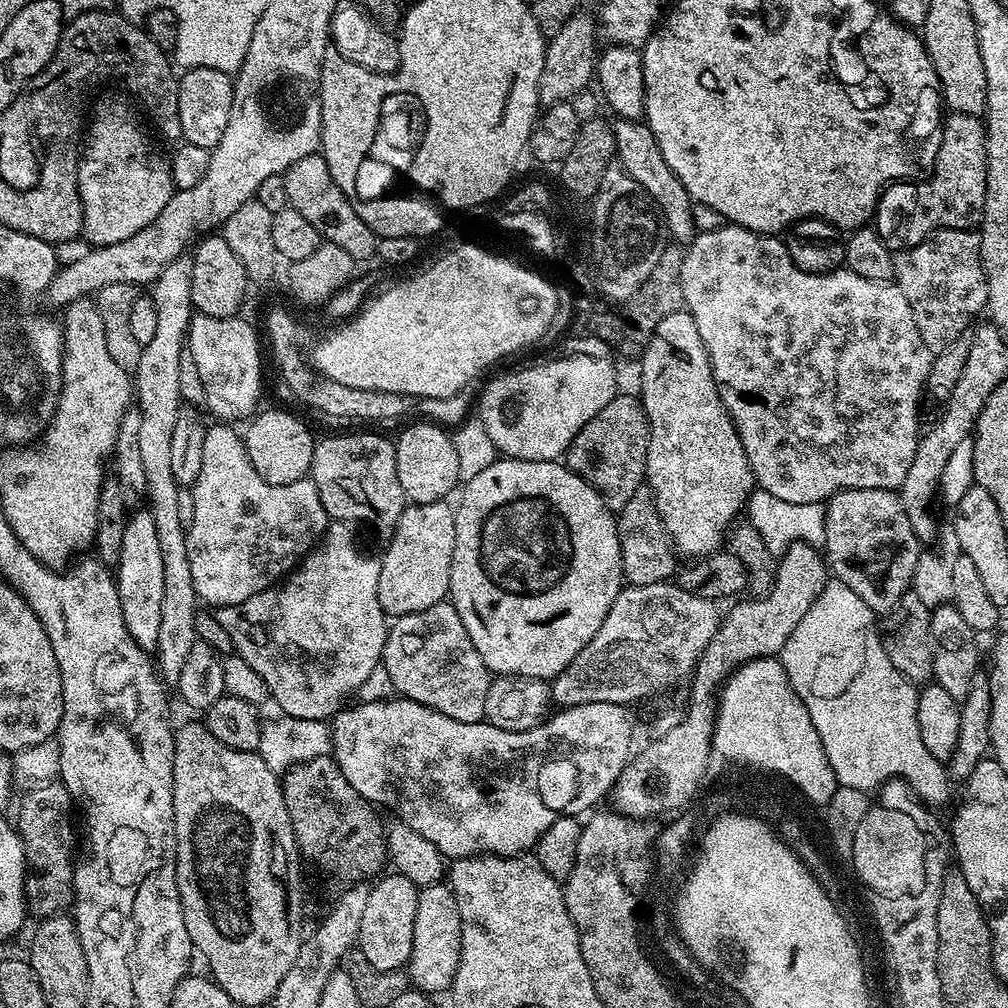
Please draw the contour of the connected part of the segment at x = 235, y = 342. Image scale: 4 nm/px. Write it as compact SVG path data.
M193 315L191 322L188 323L188 335L186 337L186 351L193 356L193 361L198 366L198 375L202 378L202 386L205 387L205 398L207 400L206 408L216 415L215 419L220 422L236 422L232 420L243 421L245 418L251 417L257 411L256 403L260 400L260 344L262 348L262 340L256 337L256 332L247 324L246 321L240 320L239 315L227 316L226 318L210 318L209 316Z

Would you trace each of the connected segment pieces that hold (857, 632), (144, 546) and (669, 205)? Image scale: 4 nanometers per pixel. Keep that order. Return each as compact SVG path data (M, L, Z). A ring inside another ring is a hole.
M829 579L818 598L806 610L794 634L786 642L782 653L782 663L790 686L802 698L818 738L826 750L826 758L836 775L836 782L842 788L863 788L873 790L883 780L891 776L901 776L922 799L928 804L944 804L948 800L948 769L922 742L918 734L918 702L916 701L917 685L907 680L886 658L884 642L878 631L878 616L873 612L850 586L842 581Z
M133 511L122 534L122 554L114 568L122 618L130 638L139 648L155 649L158 642L158 622L162 622L162 549L158 546L158 530L154 530L151 511Z
M617 119L612 124L612 133L616 139L615 159L621 168L625 168L632 175L634 182L638 182L638 186L642 186L642 190L650 194L650 198L660 210L667 235L671 239L673 236L676 240L684 240L683 242L691 241L697 231L692 217L694 201L689 196L686 186L682 186L682 182L674 174L674 170L666 166L666 158L662 158L658 142L647 123L644 120Z

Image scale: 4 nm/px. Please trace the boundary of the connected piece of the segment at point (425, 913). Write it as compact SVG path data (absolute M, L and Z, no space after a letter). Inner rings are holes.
M447 883L425 884L418 894L418 912L414 914L414 946L406 965L408 978L413 989L425 994L447 993L458 974L458 962L462 954L462 918L458 914L456 895Z

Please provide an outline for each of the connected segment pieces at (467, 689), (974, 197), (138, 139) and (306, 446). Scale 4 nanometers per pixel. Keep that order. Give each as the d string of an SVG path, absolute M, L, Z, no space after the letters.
M445 602L430 606L430 610L418 610L414 614L397 616L391 621L388 637L384 643L382 664L390 674L395 691L405 700L422 702L424 708L438 710L446 718L454 718L457 724L478 724L486 714L486 690L490 690L493 673L482 662L482 654L474 650L458 610Z
M952 112L943 117L938 154L929 176L932 176L929 180L921 179L916 182L921 184L893 182L880 193L874 213L874 227L884 245L891 248L893 253L918 246L929 234L940 228L975 229L979 225L982 218L982 202L986 202L986 138L981 117L961 112Z
M112 96L109 100L100 100L96 104L96 113L92 116L92 125L86 128L86 143L78 161L78 190L80 205L84 211L83 239L89 240L89 245L103 246L122 242L134 234L142 232L162 210L168 207L174 195L172 169L169 161L160 157L158 149L152 145L150 137L144 133L136 112L124 100Z
M272 408L269 412L260 410L247 424L248 429L242 432L246 454L250 454L250 462L254 462L254 470L258 470L263 480L271 484L289 484L311 473L312 455L316 449L314 435L294 413L283 412L280 408Z

